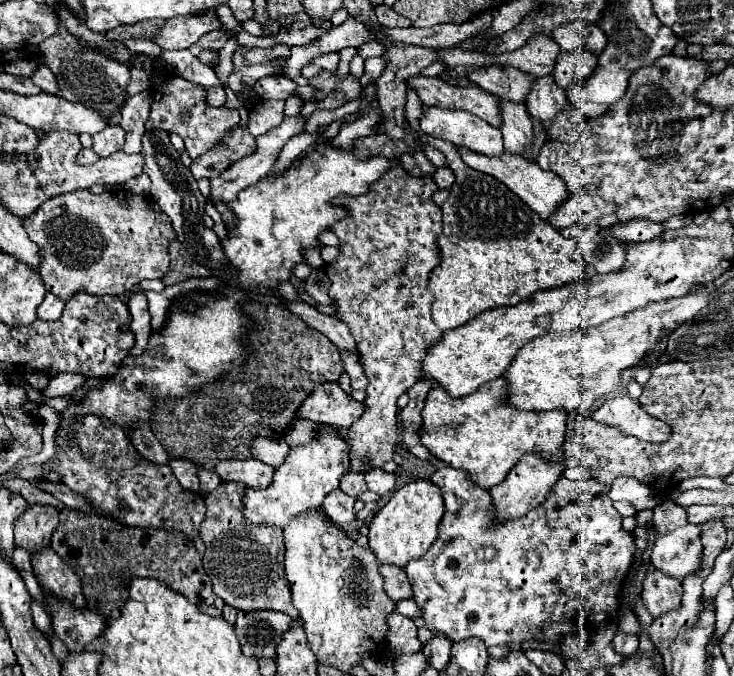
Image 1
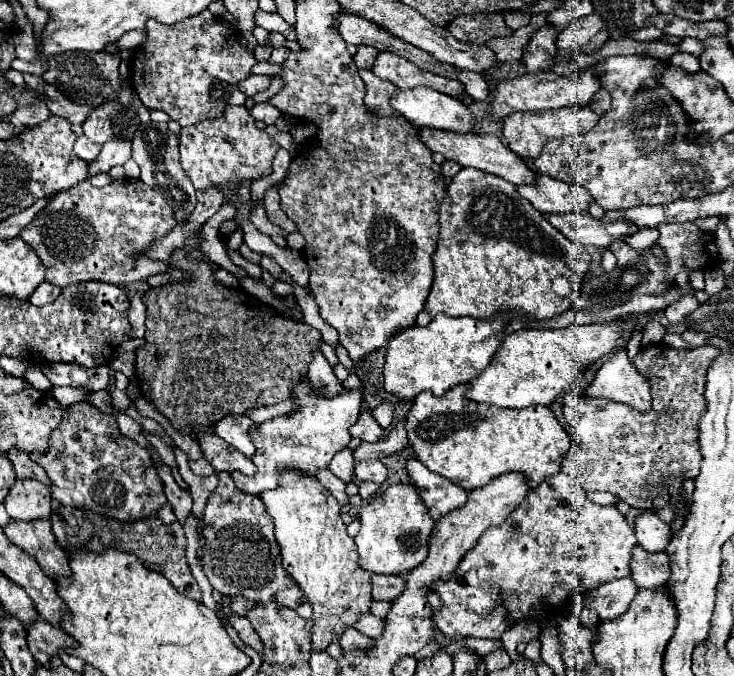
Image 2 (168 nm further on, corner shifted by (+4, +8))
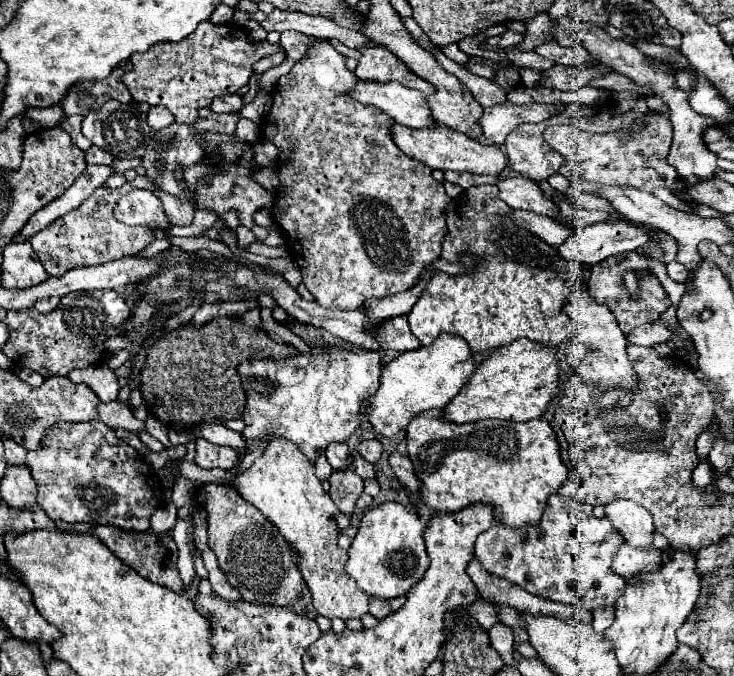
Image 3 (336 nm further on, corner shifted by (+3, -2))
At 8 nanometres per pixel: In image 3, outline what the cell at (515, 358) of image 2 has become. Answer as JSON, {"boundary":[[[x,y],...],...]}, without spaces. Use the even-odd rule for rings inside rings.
{"boundary":[[[517,339],[505,347],[497,347],[487,361],[483,361],[477,371],[471,377],[471,383],[467,383],[451,403],[447,403],[443,417],[453,423],[469,423],[479,419],[505,419],[505,421],[529,421],[543,415],[551,399],[559,393],[559,349],[549,347],[543,343],[535,343],[529,339]]]}

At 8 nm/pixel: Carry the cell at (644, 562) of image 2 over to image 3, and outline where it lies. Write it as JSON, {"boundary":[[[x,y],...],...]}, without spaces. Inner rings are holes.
{"boundary":[[[627,543],[617,553],[613,561],[613,571],[617,571],[623,579],[633,579],[645,573],[661,571],[661,549],[653,547],[629,547]]]}

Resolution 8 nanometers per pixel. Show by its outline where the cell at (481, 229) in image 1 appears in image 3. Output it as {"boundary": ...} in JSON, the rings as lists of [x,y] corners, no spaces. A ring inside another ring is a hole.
{"boundary":[[[489,183],[477,185],[477,191],[475,187],[469,187],[449,203],[449,207],[445,209],[445,221],[449,231],[443,241],[441,259],[455,263],[461,255],[469,253],[475,257],[475,265],[473,271],[465,275],[447,275],[441,271],[433,273],[427,289],[421,293],[419,301],[407,315],[411,333],[421,341],[421,345],[431,345],[433,339],[443,331],[461,335],[475,353],[497,349],[503,343],[511,343],[519,337],[527,337],[545,345],[561,345],[565,339],[575,335],[573,321],[563,313],[563,305],[567,303],[575,283],[585,281],[583,267],[573,261],[565,261],[559,255],[557,247],[545,243],[525,227],[515,225],[511,213],[513,209],[499,199],[497,185]]]}

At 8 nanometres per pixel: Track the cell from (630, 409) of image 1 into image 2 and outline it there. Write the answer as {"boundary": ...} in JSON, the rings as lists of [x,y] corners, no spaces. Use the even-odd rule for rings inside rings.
{"boundary":[[[626,349],[614,353],[610,361],[606,361],[592,383],[586,387],[588,397],[604,397],[616,403],[624,403],[636,407],[640,411],[650,409],[650,383],[638,369],[630,363]]]}

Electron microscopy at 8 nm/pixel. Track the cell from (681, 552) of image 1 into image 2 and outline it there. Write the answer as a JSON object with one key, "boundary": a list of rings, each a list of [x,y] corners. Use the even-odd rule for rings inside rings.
{"boundary":[[[642,511],[634,519],[634,531],[638,545],[642,545],[646,551],[656,553],[656,551],[666,551],[666,545],[670,541],[670,525],[658,519],[656,513]]]}

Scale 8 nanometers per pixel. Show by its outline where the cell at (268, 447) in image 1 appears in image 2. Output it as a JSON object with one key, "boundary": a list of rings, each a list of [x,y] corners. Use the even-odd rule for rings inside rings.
{"boundary":[[[226,415],[216,423],[216,435],[242,451],[246,457],[254,455],[254,443],[250,439],[252,421],[246,415]]]}

